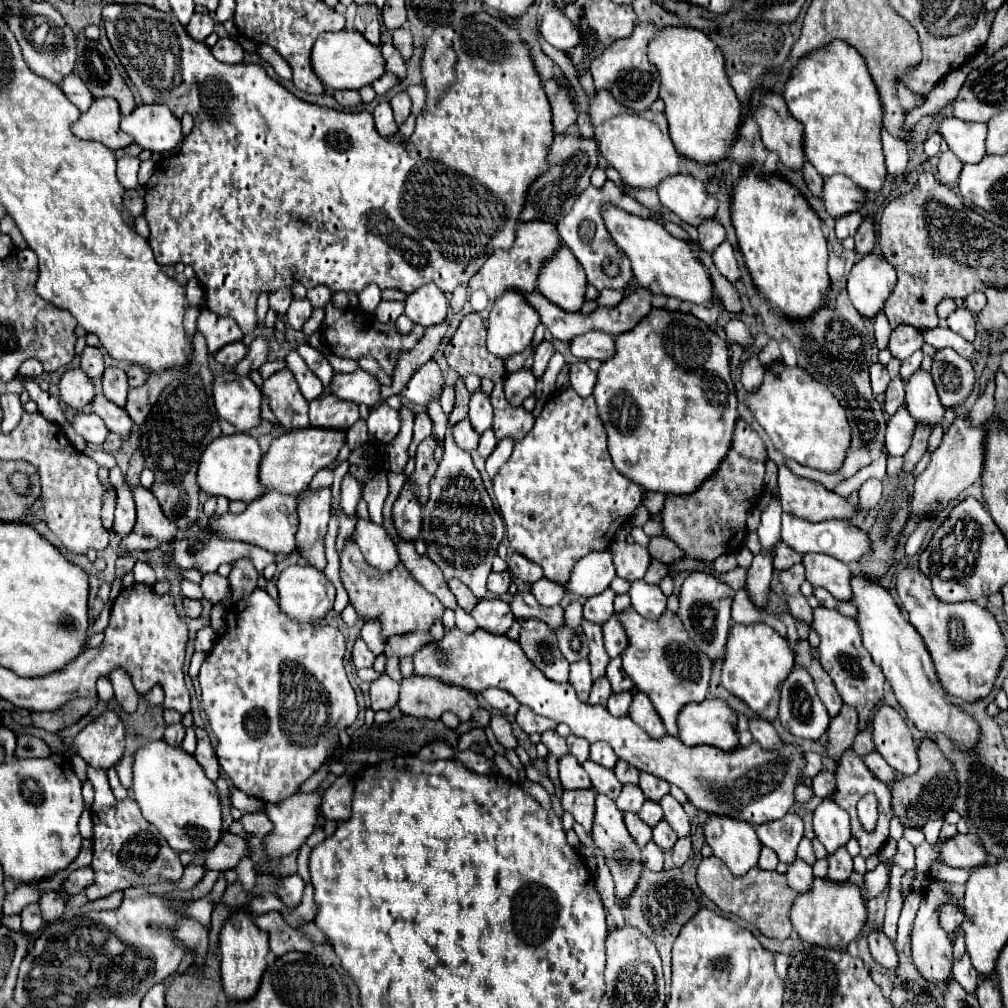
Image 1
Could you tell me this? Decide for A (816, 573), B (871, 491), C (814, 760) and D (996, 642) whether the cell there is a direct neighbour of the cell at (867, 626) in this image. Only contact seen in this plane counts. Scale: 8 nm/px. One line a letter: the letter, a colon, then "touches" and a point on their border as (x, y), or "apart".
A: touches (850, 586)
B: apart
C: apart
D: touches (928, 654)

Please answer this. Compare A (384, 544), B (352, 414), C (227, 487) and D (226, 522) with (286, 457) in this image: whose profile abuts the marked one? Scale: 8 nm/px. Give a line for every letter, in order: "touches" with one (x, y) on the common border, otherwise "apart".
A: apart
B: touches (328, 428)
C: touches (257, 475)
D: touches (281, 493)

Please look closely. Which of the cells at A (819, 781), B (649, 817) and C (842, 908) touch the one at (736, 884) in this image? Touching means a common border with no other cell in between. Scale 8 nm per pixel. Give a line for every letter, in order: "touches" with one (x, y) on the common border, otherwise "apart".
A: apart
B: apart
C: touches (789, 912)

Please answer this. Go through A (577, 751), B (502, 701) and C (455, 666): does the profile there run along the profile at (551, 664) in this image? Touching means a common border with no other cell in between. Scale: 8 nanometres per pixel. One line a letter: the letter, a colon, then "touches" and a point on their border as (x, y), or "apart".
A: apart
B: apart
C: touches (539, 668)

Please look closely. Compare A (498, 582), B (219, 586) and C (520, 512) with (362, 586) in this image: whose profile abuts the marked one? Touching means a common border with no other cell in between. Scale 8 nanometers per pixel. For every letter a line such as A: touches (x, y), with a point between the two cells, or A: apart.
A: apart
B: apart
C: apart

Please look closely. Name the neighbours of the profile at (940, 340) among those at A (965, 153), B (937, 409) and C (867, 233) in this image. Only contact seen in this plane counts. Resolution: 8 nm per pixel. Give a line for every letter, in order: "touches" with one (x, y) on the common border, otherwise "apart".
A: apart
B: apart
C: apart

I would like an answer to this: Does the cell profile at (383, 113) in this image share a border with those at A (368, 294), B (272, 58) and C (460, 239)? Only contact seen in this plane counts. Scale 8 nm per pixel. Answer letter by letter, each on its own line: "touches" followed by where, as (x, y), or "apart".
A: apart
B: apart
C: touches (378, 131)

